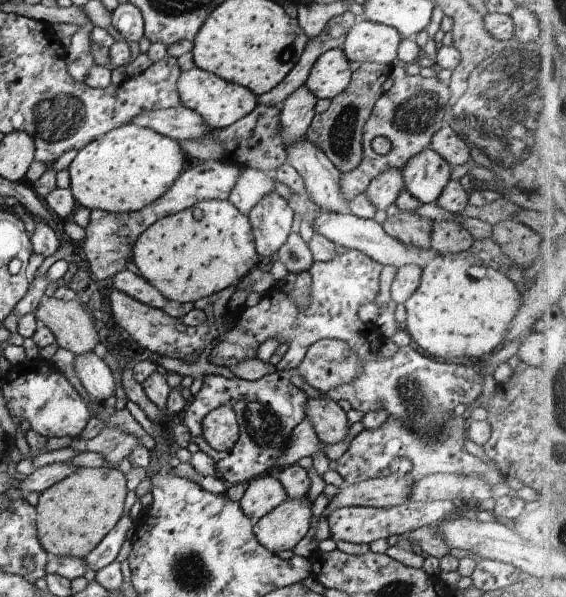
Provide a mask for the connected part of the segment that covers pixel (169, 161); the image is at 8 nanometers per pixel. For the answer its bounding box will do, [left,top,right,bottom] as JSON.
[70,123,184,214]

